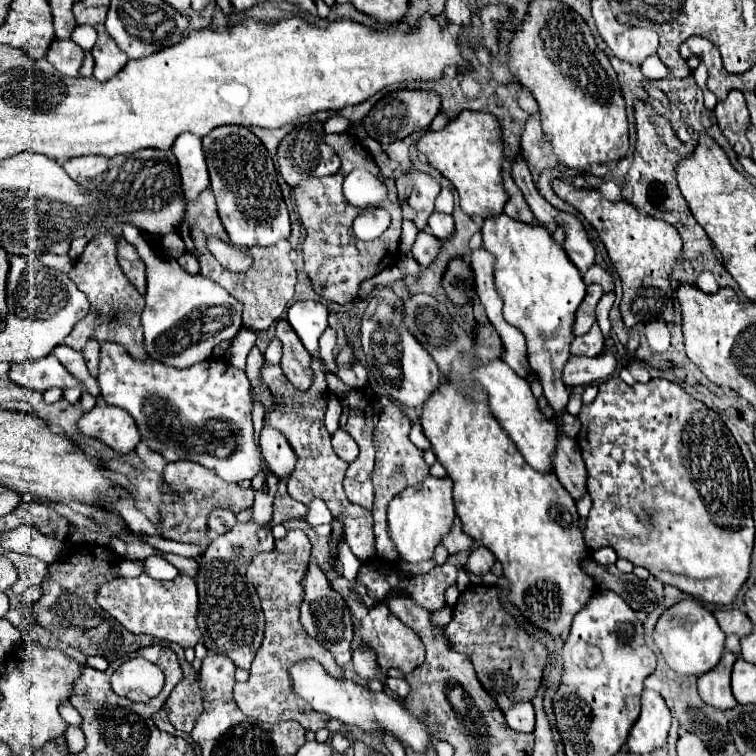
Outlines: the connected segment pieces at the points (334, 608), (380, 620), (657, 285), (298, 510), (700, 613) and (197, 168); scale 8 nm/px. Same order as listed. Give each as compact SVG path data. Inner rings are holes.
M310 562L310 570L304 578L304 602L302 602L302 614L300 614L300 620L302 620L302 626L304 630L314 638L318 640L324 648L328 648L334 656L336 656L336 662L340 666L346 666L352 658L352 618L350 618L350 610L348 606L344 606L344 598L332 590L332 586L328 584L326 580L326 574L314 564Z
M380 602L372 610L368 610L366 618L360 622L358 634L372 646L372 650L378 656L378 666L382 670L398 668L404 674L408 674L424 662L424 646L420 644L420 638L416 636L416 632L412 632L412 628L408 628L404 622L400 622L396 616L392 616L388 606L384 606Z
M552 180L552 190L566 202L570 202L598 232L606 252L622 280L622 300L620 312L628 328L642 326L650 320L662 318L664 322L674 320L674 290L670 286L670 272L674 262L682 252L682 238L678 230L664 222L654 220L652 216L642 216L630 202L610 202L600 190L576 188L564 180Z
M286 480L278 482L278 490L274 496L274 520L266 526L258 526L254 522L236 524L230 532L218 536L200 558L200 572L196 578L198 594L200 594L200 612L198 612L198 626L202 632L204 646L214 652L228 656L238 668L250 670L256 650L264 638L264 614L260 608L260 598L256 588L246 578L246 568L256 552L268 552L274 548L272 524L306 518L308 506L296 500L290 500L286 492ZM234 548L242 548L242 556L234 556Z
M694 598L680 600L674 606L670 606L656 622L652 640L662 652L666 664L678 672L678 674L694 674L700 676L708 670L712 670L720 656L724 654L724 632L716 624L716 618L710 610L706 610L700 602Z
M180 134L172 146L172 152L178 160L180 168L180 180L184 188L184 200L196 200L202 190L210 186L206 160L202 152L202 140L194 134Z

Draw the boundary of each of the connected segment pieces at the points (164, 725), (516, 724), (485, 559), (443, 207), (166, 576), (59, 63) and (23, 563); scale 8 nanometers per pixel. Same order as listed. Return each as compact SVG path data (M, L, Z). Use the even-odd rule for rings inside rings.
M160 710L160 712L156 712L154 716L152 716L152 720L154 720L154 724L156 724L156 728L160 728L162 732L168 732L168 734L174 734L176 732L176 736L184 736L186 738L186 734L182 734L182 732L178 732L170 722L168 722L168 714L166 714L166 710Z
M520 702L506 714L506 722L516 732L532 732L534 730L534 708L530 702Z
M476 546L476 548L470 552L470 556L468 556L466 570L470 570L470 572L482 576L482 574L486 574L486 572L492 568L494 562L496 562L496 556L494 556L488 548Z
M442 190L438 200L436 200L436 212L444 212L444 214L452 214L452 206L454 206L454 200L452 200L452 192L450 190Z
M150 556L144 560L146 574L156 580L174 580L178 576L178 570L170 566L162 556Z
M54 40L50 50L48 50L46 60L56 70L60 70L62 74L78 76L78 70L82 66L84 56L86 56L84 50L76 42L72 42L72 40Z
M8 552L4 556L8 556L18 570L18 584L12 586L14 594L22 594L30 586L42 584L42 580L44 580L44 562L42 560L38 560L36 556L22 556L22 554L14 554L14 552Z

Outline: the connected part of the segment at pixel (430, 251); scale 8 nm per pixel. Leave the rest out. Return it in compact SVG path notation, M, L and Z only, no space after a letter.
M418 232L418 238L412 246L412 254L416 258L416 262L426 268L428 264L432 264L432 260L436 258L436 252L440 252L440 240L436 240L436 236L432 236L430 232Z

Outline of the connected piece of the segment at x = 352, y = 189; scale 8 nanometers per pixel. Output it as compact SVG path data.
M354 170L344 178L344 196L358 208L370 208L386 198L386 186L368 170Z

